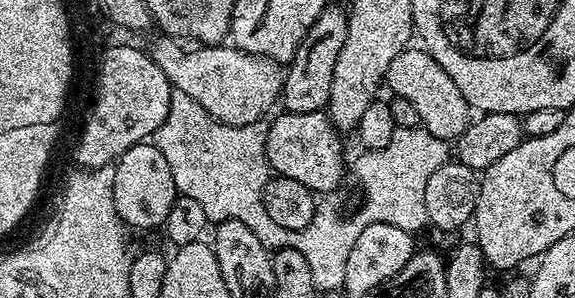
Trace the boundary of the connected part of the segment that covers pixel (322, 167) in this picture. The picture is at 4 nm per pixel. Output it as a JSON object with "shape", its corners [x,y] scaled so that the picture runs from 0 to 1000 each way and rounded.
{"shape":[[[567,376],[487,383],[487,393],[473,389],[464,419],[466,557],[480,584],[517,601],[550,654],[579,644],[597,607],[597,487]]]}

